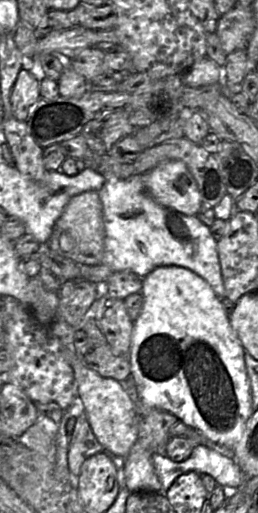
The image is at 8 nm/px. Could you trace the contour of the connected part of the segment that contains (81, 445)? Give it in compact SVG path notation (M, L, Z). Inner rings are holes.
M79 405L71 407L66 411L69 415L76 417L76 425L69 441L68 465L69 471L77 478L82 464L91 456L106 450L95 436L88 416Z

